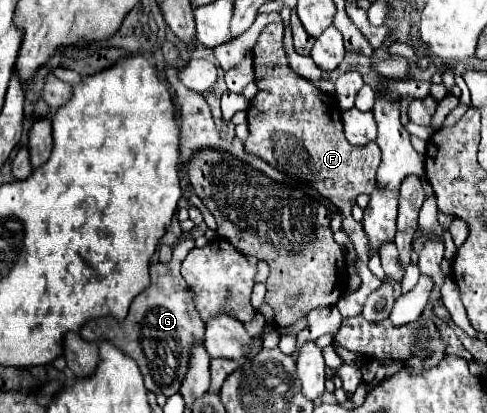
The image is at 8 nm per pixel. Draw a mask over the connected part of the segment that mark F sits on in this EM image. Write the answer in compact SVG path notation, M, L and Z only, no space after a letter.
M270 23L258 37L254 53L254 69L256 69L256 85L258 91L248 107L248 129L250 135L246 139L246 151L262 157L270 165L280 171L294 175L302 181L314 185L322 197L330 199L338 211L342 213L342 229L350 235L352 245L356 247L358 261L356 267L362 277L362 285L356 293L344 295L336 307L342 317L356 317L362 313L362 307L372 291L376 291L382 281L376 279L366 263L368 263L368 239L360 223L352 219L352 207L356 205L356 197L360 193L372 193L376 187L376 169L380 165L380 149L376 143L368 143L364 147L350 145L344 137L340 123L340 107L332 95L318 91L310 81L300 77L288 67L286 53L282 47L284 27L280 23Z

